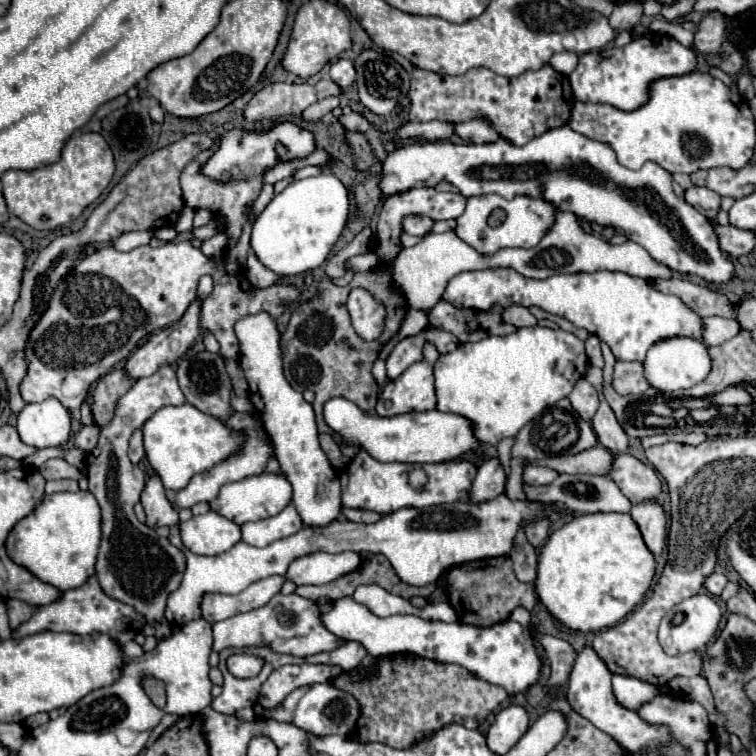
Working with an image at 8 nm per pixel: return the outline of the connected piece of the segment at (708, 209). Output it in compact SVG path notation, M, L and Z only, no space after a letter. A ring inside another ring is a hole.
M692 186L686 190L686 202L694 208L698 208L706 218L716 218L720 210L720 196L714 194L710 188Z

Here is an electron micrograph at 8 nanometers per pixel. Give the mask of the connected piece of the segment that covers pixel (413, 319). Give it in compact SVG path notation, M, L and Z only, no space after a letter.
M410 310L410 314L406 314L406 318L404 318L404 322L402 322L400 332L382 348L380 358L386 360L388 354L390 354L390 350L392 350L400 340L404 340L404 338L408 338L408 336L414 336L414 334L418 334L418 332L422 332L422 330L426 330L426 314L414 314L414 310Z

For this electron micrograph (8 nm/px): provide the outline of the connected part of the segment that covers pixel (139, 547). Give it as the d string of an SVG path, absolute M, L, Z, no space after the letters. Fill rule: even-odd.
M162 364L156 374L140 378L134 386L116 400L114 418L100 428L98 446L88 454L88 482L90 492L96 496L102 508L102 542L96 560L96 576L102 590L122 602L132 606L140 616L146 618L156 632L156 640L166 640L172 634L170 622L164 616L166 598L180 586L186 560L184 554L174 548L168 538L160 538L154 530L138 522L134 516L134 504L140 498L144 488L144 472L128 460L128 440L136 428L142 424L162 406L180 406L184 404L184 394L178 386L178 378L172 364Z

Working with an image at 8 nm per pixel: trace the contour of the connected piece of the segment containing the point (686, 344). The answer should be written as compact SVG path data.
M666 338L648 350L642 368L650 386L662 392L674 392L702 382L710 372L710 358L706 354L706 346L702 342L694 342L694 338Z

